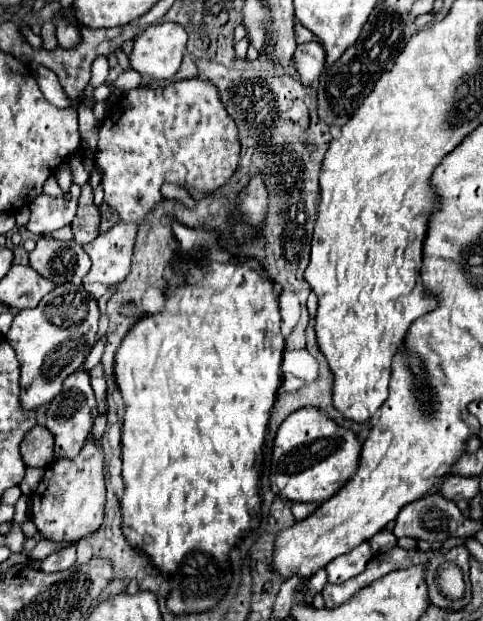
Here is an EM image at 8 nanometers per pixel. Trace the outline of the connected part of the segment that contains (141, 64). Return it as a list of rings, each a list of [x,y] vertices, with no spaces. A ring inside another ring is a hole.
[[[158,23],[146,27],[134,41],[130,67],[142,77],[170,79],[180,69],[188,33],[178,23]]]

